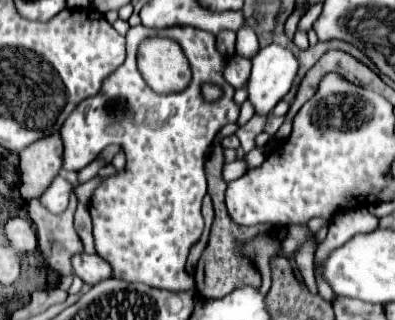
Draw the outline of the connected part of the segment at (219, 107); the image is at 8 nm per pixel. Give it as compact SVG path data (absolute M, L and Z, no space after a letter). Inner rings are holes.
M143 24L129 28L127 32L127 60L103 82L101 94L91 100L91 106L85 114L87 124L87 142L73 144L75 148L67 148L73 152L63 154L63 168L65 170L81 170L87 164L91 164L103 148L117 144L123 148L127 156L127 166L117 176L107 178L93 194L89 212L93 218L93 236L95 236L95 248L97 254L103 256L111 268L113 276L117 280L125 282L141 282L151 288L161 288L169 292L187 292L195 288L193 276L187 274L185 262L191 252L191 248L197 244L197 240L203 234L205 220L201 214L201 200L207 194L207 178L205 178L205 158L207 150L211 148L213 140L221 132L223 126L237 122L241 106L233 102L233 86L223 78L223 70L227 66L227 58L221 52L215 52L215 38L213 34L207 34L203 30L195 28L171 28L171 30L151 30ZM159 36L175 40L183 52L189 52L189 68L191 68L191 82L181 92L171 94L157 94L147 86L143 80L139 68L137 68L137 50L139 44L145 38ZM203 82L215 82L223 88L225 96L215 102L207 104L201 98L201 84Z

